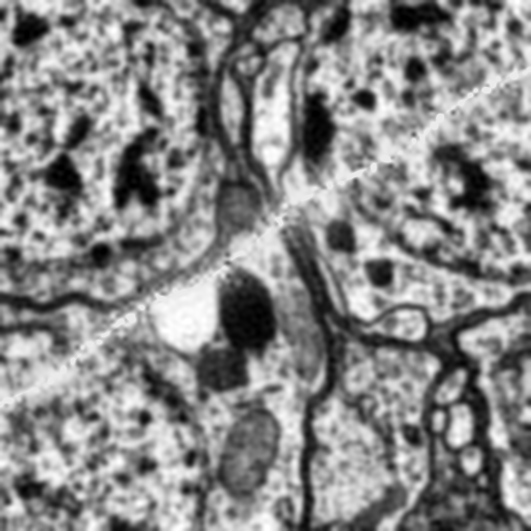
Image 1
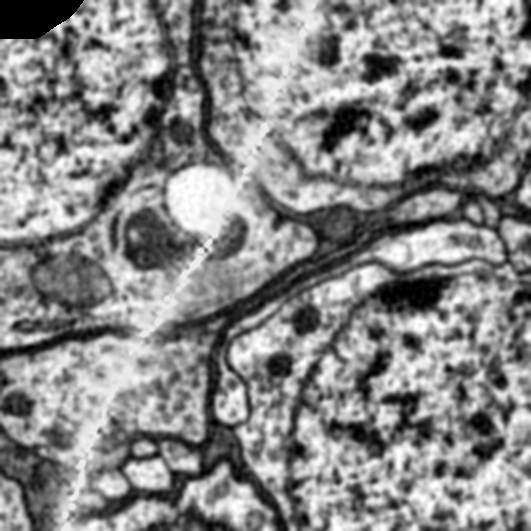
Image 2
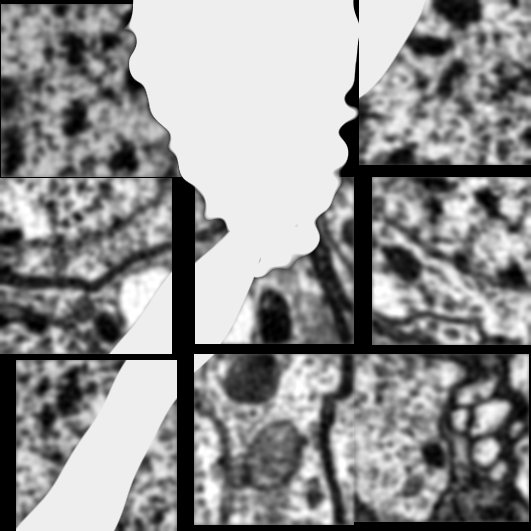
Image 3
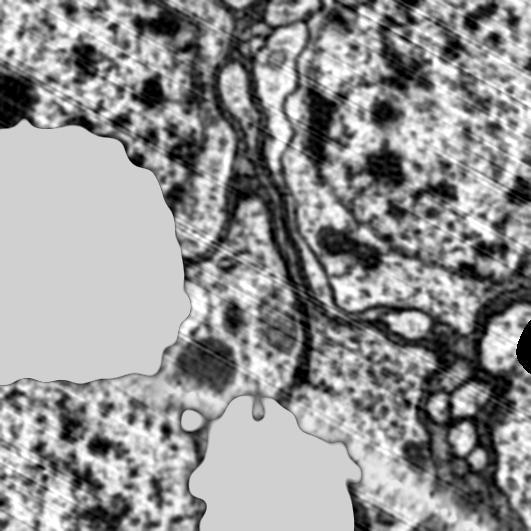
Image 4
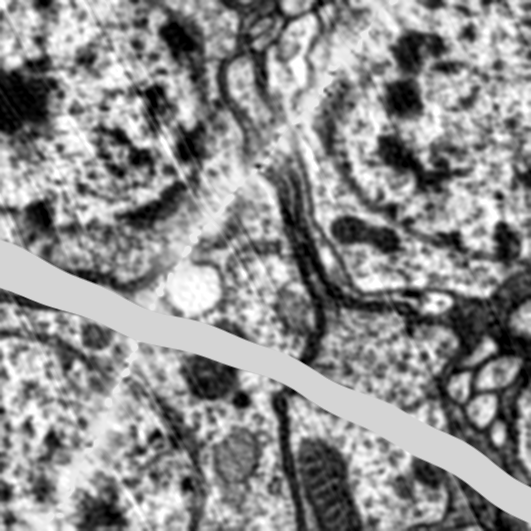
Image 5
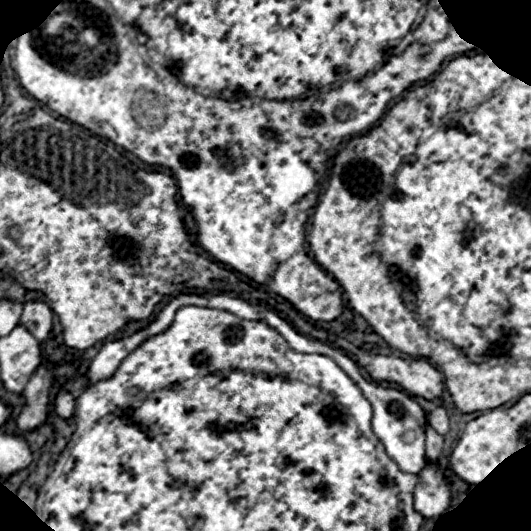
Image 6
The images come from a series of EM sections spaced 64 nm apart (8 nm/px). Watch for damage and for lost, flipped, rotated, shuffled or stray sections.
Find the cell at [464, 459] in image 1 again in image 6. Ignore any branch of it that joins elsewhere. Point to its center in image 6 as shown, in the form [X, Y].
[4, 316]

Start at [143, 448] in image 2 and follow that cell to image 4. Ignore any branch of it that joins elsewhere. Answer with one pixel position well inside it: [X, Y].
[438, 409]

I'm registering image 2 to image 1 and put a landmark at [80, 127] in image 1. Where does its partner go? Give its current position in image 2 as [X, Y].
[382, 58]

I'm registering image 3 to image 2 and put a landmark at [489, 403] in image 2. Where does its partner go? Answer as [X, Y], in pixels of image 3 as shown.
[487, 82]

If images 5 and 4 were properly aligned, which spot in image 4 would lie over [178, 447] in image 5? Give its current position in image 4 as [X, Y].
[184, 447]

